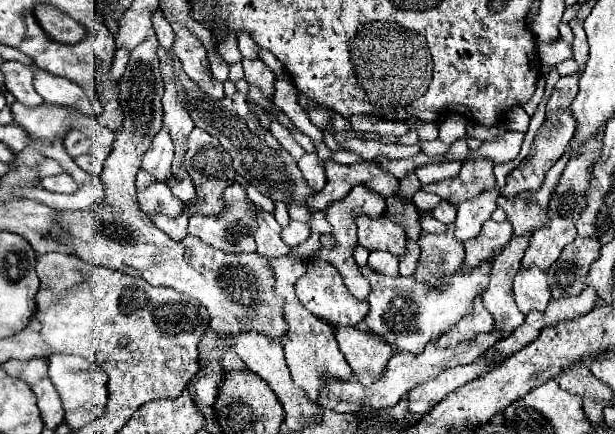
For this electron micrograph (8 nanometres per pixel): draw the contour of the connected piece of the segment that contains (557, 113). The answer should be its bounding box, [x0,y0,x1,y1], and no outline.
[501,74,579,196]

